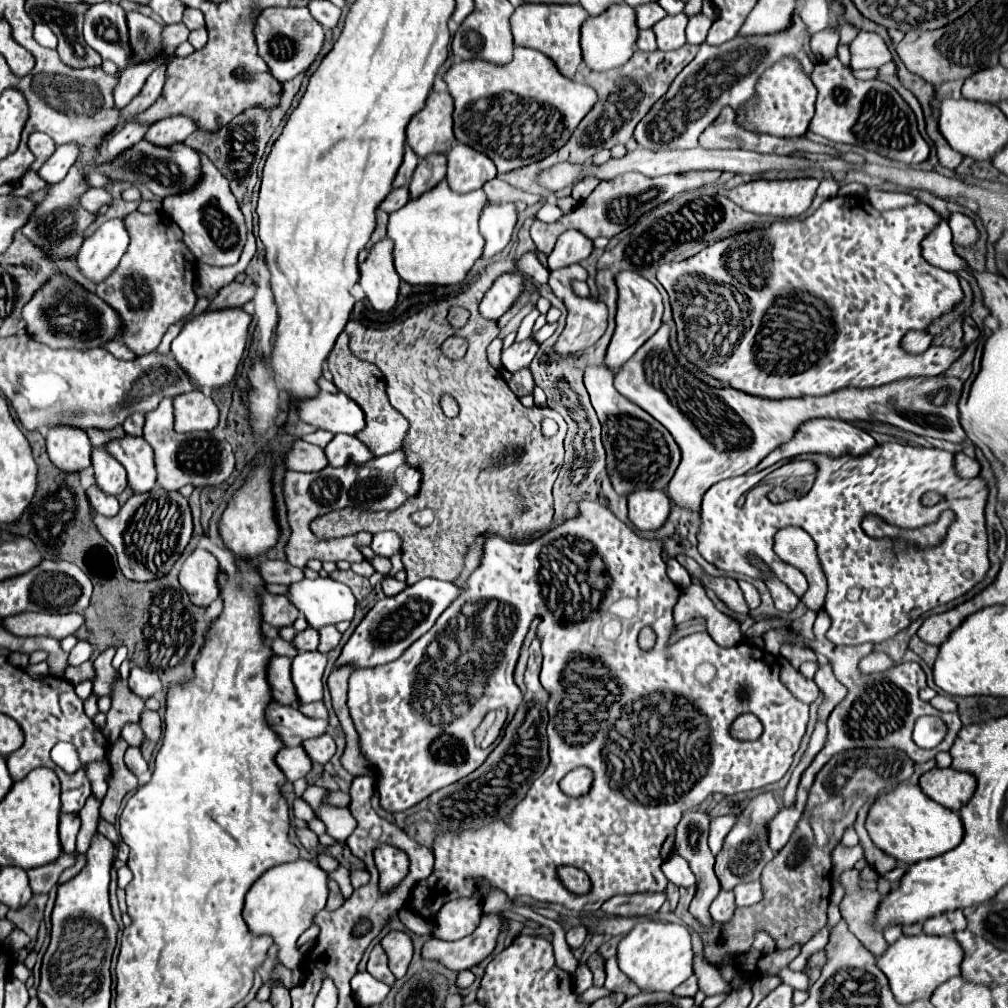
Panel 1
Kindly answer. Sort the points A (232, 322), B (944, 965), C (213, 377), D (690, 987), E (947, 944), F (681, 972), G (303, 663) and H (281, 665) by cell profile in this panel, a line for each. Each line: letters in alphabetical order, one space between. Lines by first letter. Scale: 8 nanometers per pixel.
A C
B E
D
F
G
H

